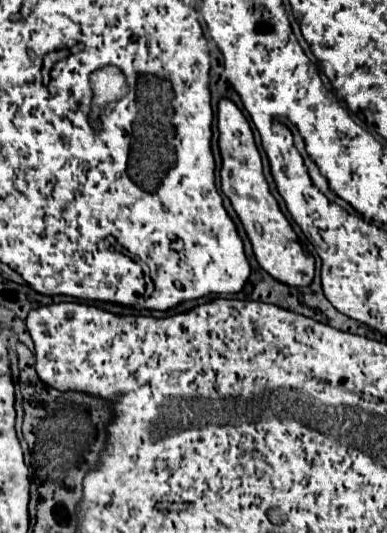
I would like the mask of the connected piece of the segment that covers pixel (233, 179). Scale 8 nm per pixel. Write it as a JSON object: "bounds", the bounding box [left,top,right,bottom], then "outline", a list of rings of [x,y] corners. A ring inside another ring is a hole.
{"bounds":[217,99,315,287],"outline":[[[221,99],[217,107],[217,127],[219,127],[219,153],[221,153],[221,189],[229,197],[235,213],[239,215],[243,229],[247,237],[251,239],[253,253],[259,261],[259,265],[273,275],[277,281],[303,287],[309,285],[315,276],[315,257],[308,254],[293,227],[289,225],[287,217],[279,211],[279,205],[275,197],[269,191],[269,185],[263,177],[263,165],[261,155],[255,147],[253,131],[245,119],[245,115],[239,111],[239,107],[229,101]]]}

